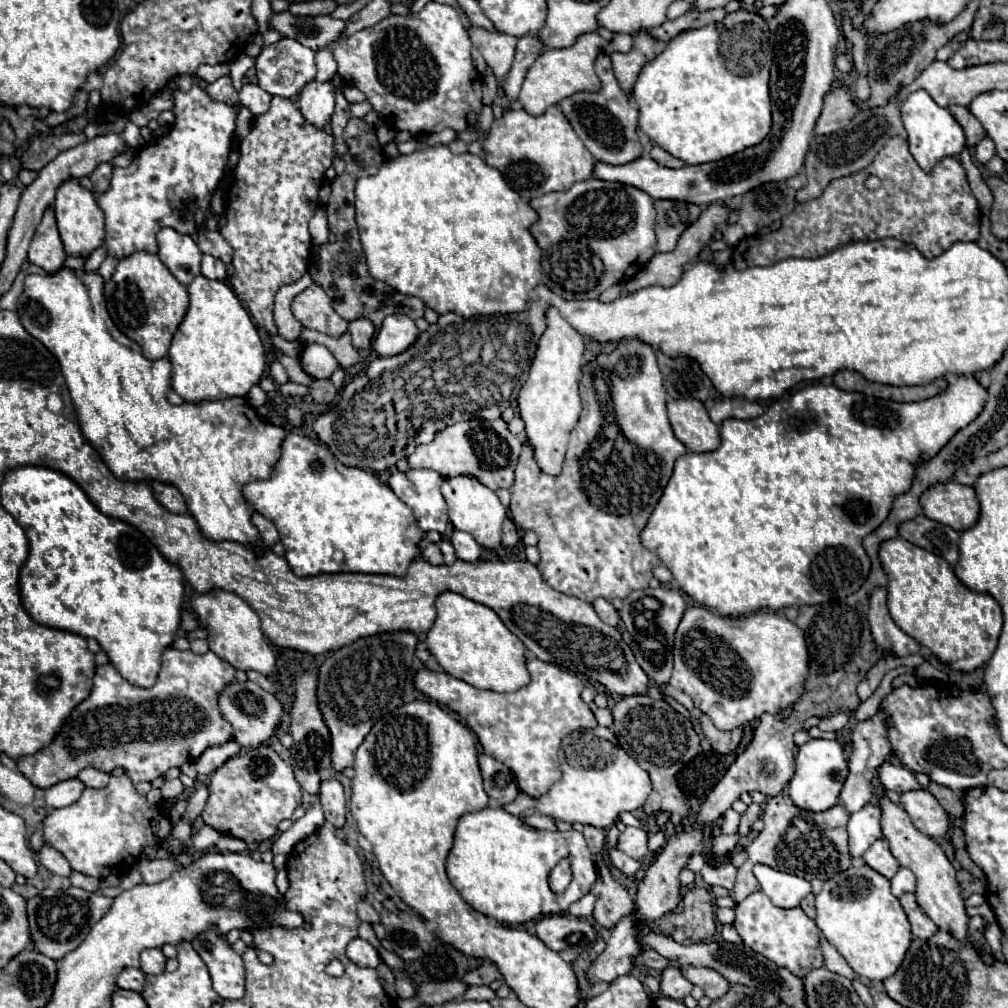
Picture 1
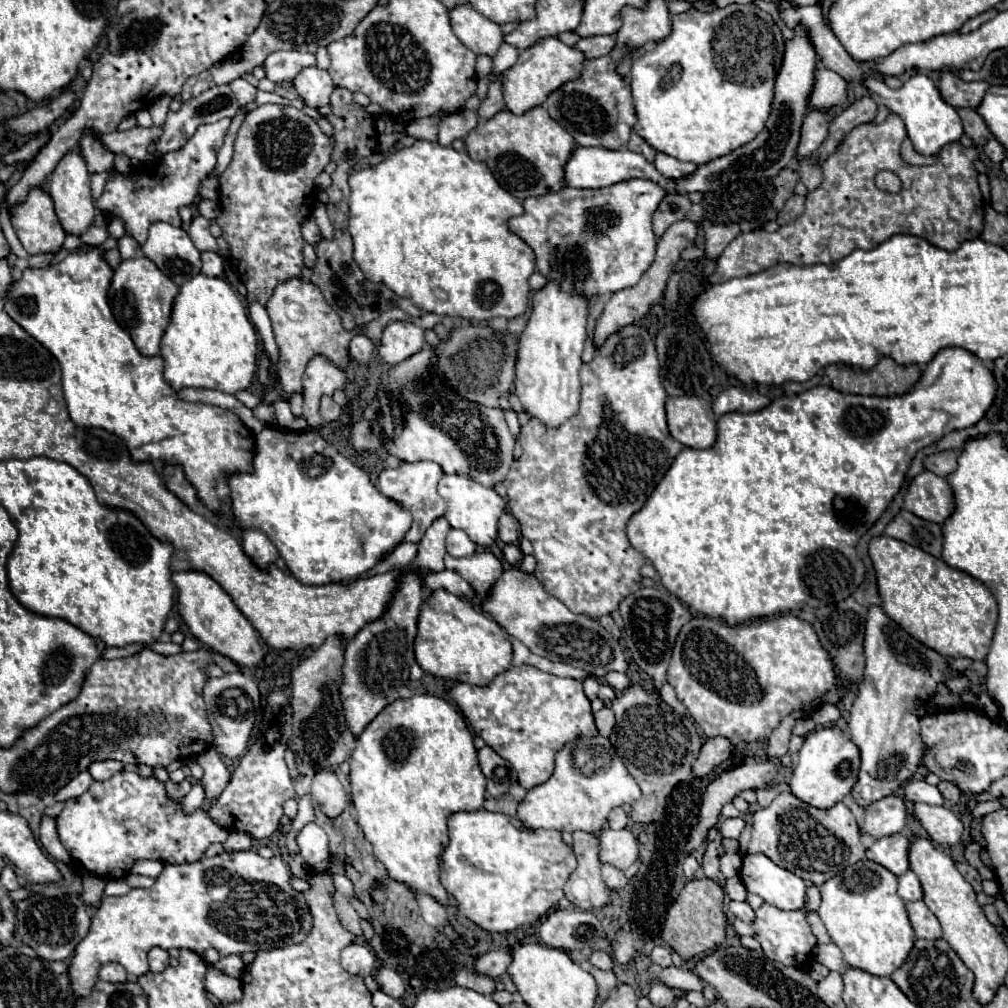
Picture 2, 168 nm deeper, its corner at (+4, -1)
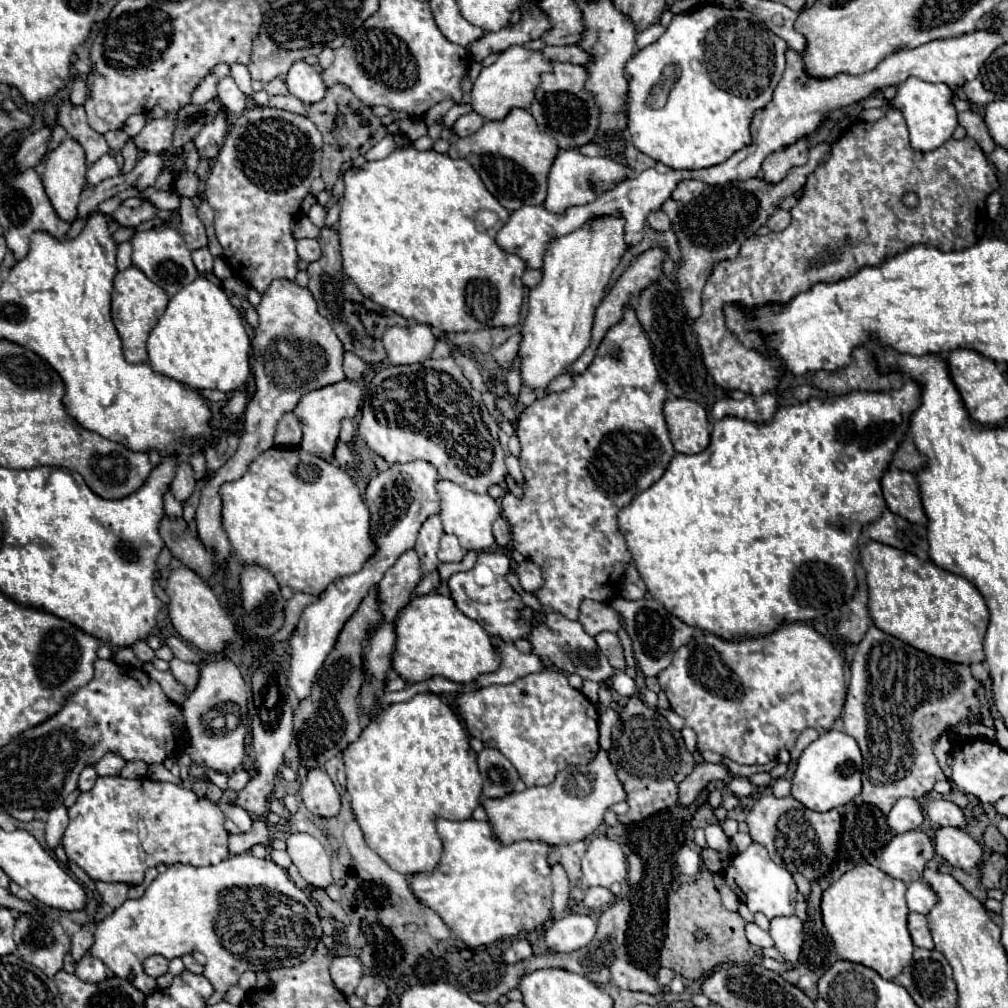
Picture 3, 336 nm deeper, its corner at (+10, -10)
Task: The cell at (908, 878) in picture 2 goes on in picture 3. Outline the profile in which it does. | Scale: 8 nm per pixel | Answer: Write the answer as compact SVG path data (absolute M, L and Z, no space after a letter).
M918 880L918 882L910 882L910 884L908 884L906 902L908 902L910 912L928 914L928 912L936 906L938 896L936 896L936 892L934 892L926 882Z

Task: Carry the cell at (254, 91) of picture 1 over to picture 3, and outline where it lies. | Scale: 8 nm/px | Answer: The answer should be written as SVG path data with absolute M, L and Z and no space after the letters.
M226 76L218 82L218 98L232 114L240 114L246 108L246 96L238 90L232 76Z

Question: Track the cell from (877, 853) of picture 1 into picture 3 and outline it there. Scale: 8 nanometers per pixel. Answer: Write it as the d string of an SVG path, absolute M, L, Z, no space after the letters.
M910 830L896 834L878 856L878 866L906 884L920 880L928 862L934 858L934 844L922 830Z

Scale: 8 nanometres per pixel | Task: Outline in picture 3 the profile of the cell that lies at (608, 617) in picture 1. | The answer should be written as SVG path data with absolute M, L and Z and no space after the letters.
M600 632L596 636L596 642L600 646L600 650L606 654L610 666L614 670L626 670L626 660L624 660L624 652L622 652L622 644L618 640L618 636L614 632Z

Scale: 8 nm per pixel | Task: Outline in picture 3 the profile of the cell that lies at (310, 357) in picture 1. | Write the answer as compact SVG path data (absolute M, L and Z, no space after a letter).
M342 380L342 382L336 382L328 388L308 392L308 396L304 396L304 400L300 400L300 404L294 410L300 424L302 424L302 432L304 432L300 448L330 462L334 458L334 446L340 436L340 422L344 418L356 416L356 412L360 408L360 400L362 400L362 386L352 380Z

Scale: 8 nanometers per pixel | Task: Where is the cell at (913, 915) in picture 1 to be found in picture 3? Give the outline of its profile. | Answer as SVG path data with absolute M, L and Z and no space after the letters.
M910 912L910 916L908 916L908 930L910 930L910 936L912 936L916 946L926 948L926 950L934 948L934 940L932 940L932 934L928 930L928 920L926 920L924 914Z

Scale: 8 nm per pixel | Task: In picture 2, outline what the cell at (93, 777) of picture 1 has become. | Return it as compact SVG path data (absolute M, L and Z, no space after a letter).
M96 761L88 767L88 773L92 775L94 781L106 781L110 779L116 771L122 771L122 769L128 769L128 765L124 763L118 763L118 761Z

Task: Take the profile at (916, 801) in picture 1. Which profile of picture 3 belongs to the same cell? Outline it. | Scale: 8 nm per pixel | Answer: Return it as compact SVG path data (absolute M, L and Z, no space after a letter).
M938 828L934 844L936 852L950 866L980 872L980 866L984 862L984 850L972 836L968 836L960 828Z

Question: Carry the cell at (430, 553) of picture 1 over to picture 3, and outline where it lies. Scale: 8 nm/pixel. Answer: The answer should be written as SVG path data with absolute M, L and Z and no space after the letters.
M436 514L430 516L422 524L422 528L418 532L418 540L416 540L416 548L414 550L418 552L418 556L422 560L422 570L424 572L432 572L432 570L438 568L436 552L438 552L438 542L440 542L442 534L444 534L442 522L440 522L440 518Z

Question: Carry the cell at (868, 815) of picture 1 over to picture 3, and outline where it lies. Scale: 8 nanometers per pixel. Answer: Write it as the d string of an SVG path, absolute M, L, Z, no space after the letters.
M900 798L896 806L888 812L888 826L894 834L902 834L920 828L924 822L924 810L916 798Z

